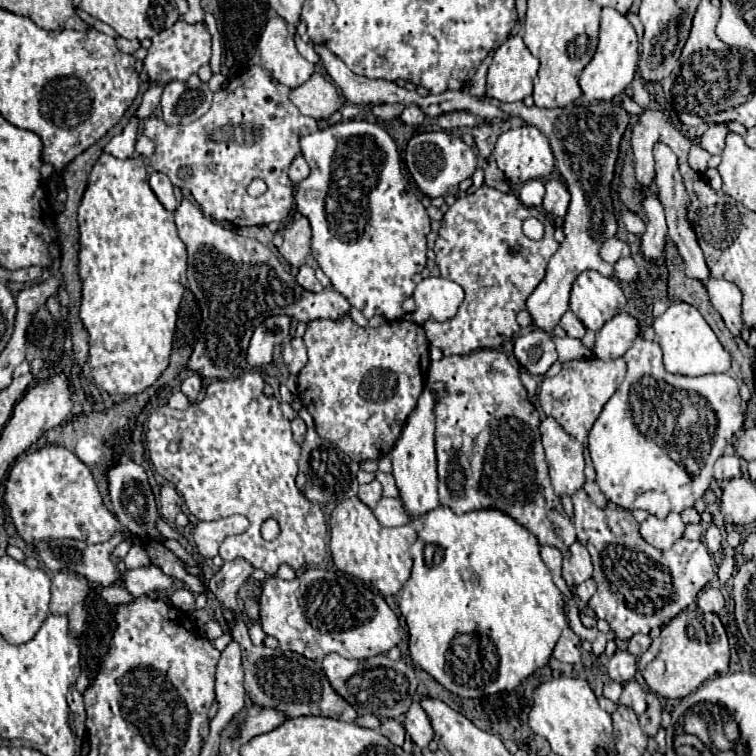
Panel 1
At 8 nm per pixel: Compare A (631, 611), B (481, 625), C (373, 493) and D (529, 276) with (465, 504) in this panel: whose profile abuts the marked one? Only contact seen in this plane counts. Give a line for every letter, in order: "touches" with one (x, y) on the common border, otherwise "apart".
A: touches (574, 528)
B: touches (501, 511)
C: apart
D: touches (470, 352)

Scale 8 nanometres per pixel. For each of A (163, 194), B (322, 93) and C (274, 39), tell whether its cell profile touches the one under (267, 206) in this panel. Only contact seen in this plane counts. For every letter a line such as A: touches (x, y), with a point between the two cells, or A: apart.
A: touches (164, 174)
B: touches (298, 107)
C: touches (274, 77)

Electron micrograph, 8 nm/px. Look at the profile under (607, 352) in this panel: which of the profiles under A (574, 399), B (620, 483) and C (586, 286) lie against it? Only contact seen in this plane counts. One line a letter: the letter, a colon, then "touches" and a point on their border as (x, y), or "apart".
A: touches (606, 360)
B: touches (631, 344)
C: touches (608, 320)

